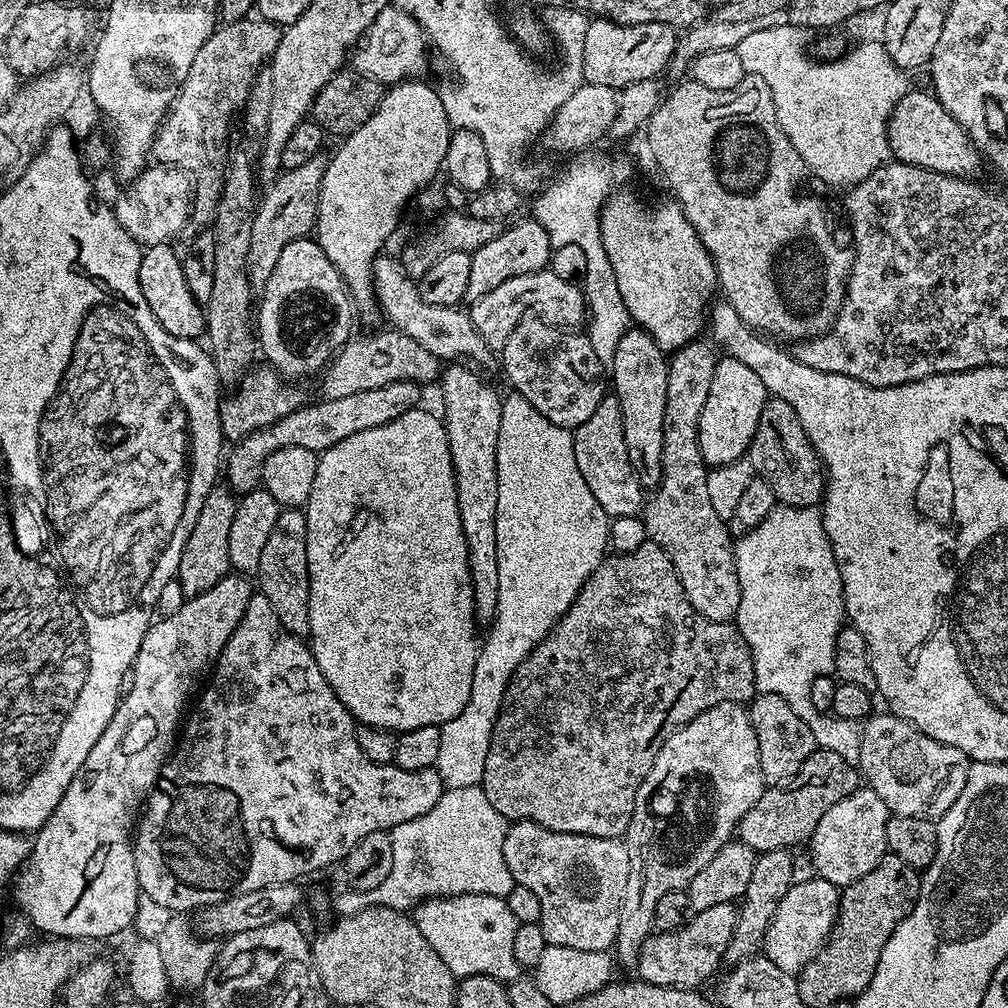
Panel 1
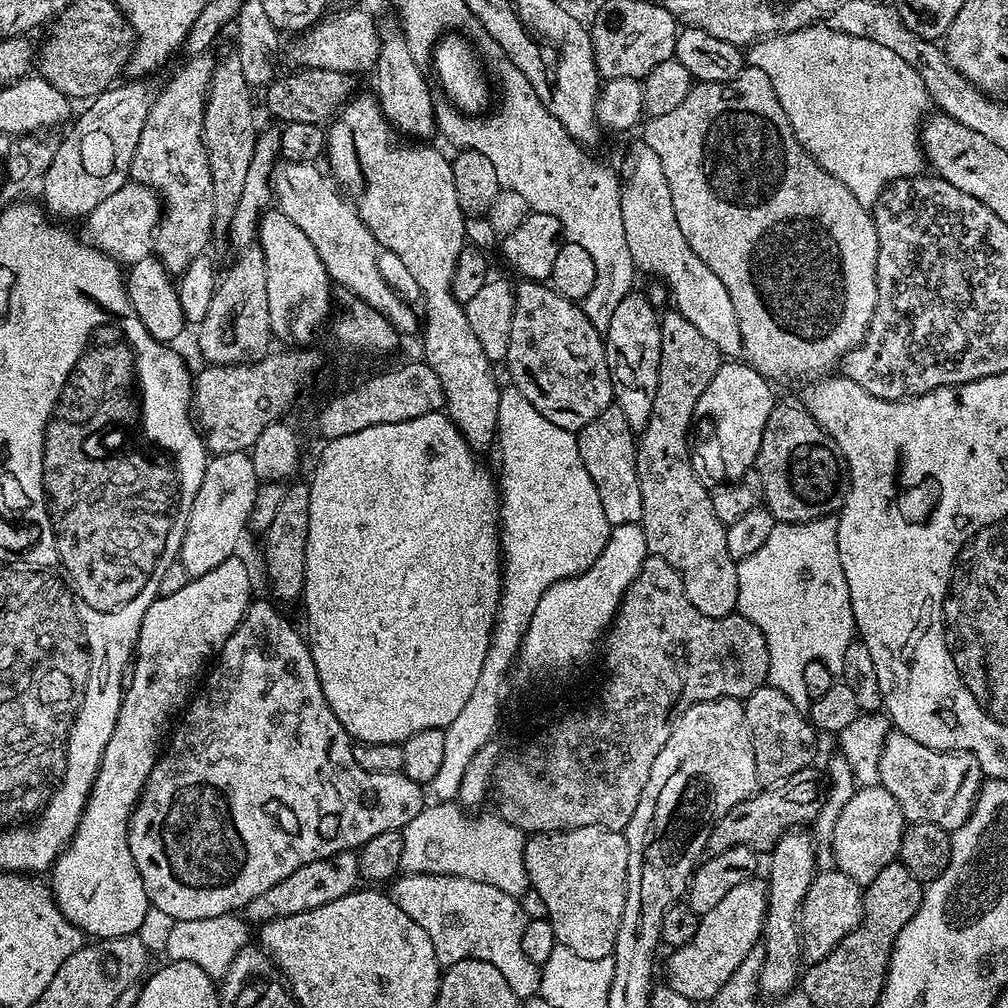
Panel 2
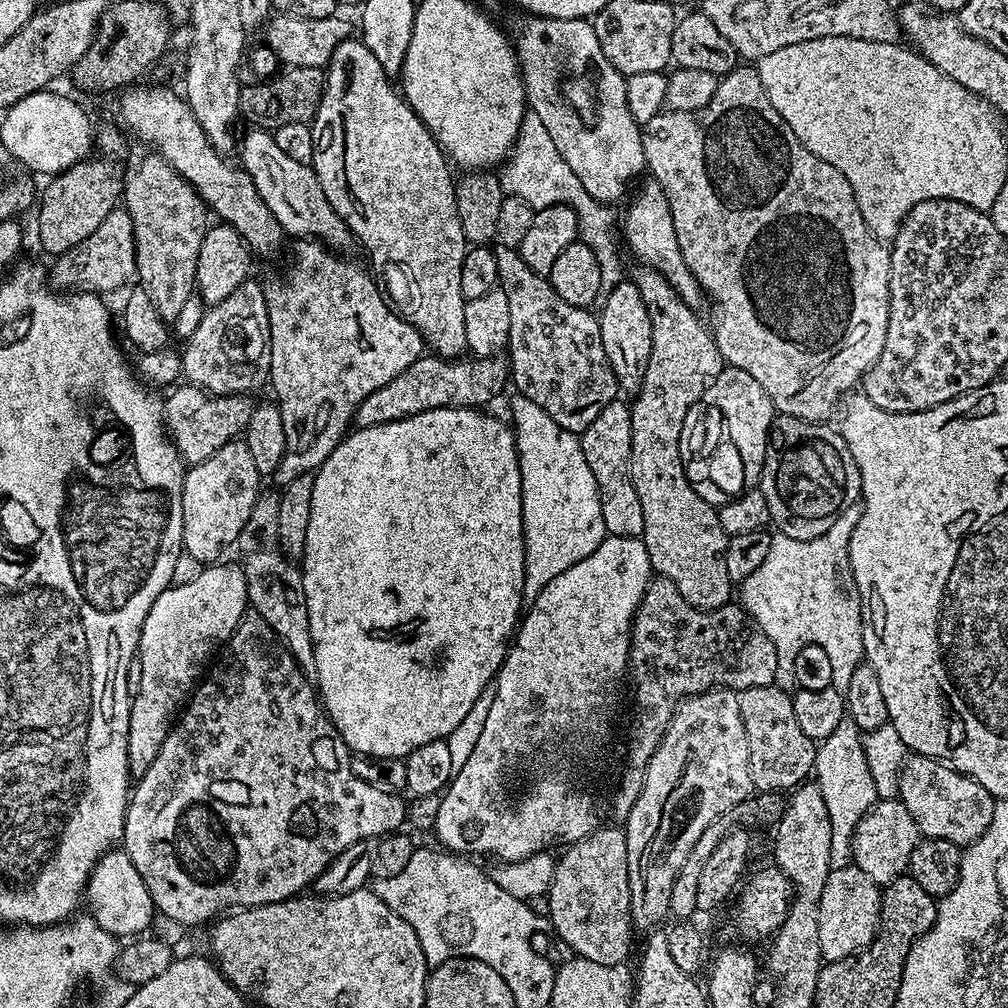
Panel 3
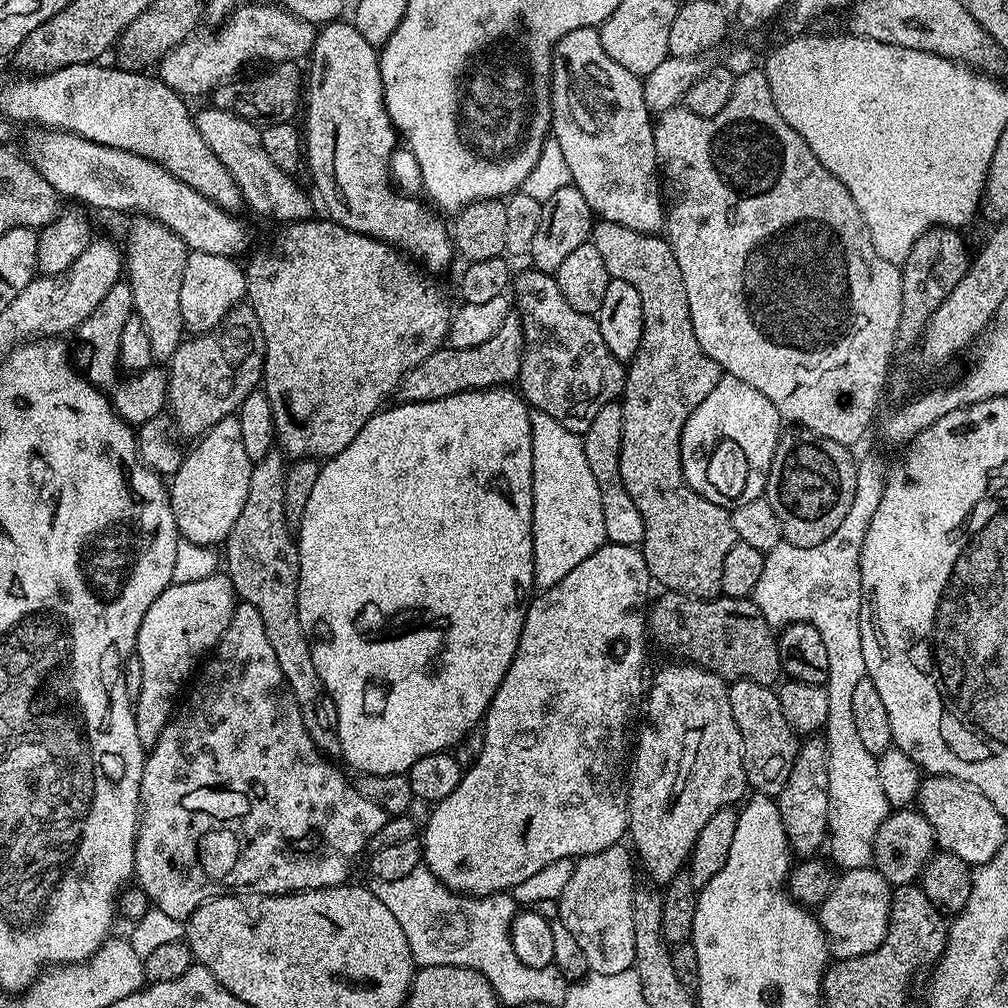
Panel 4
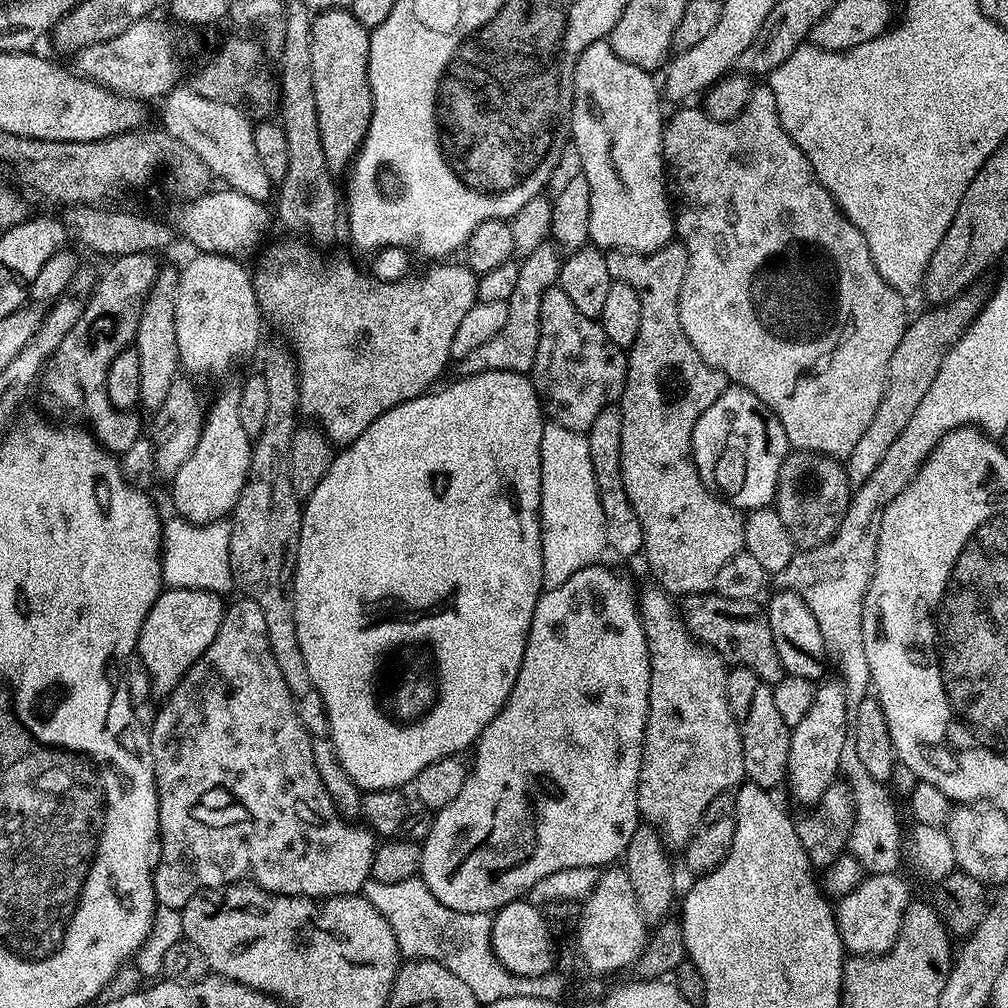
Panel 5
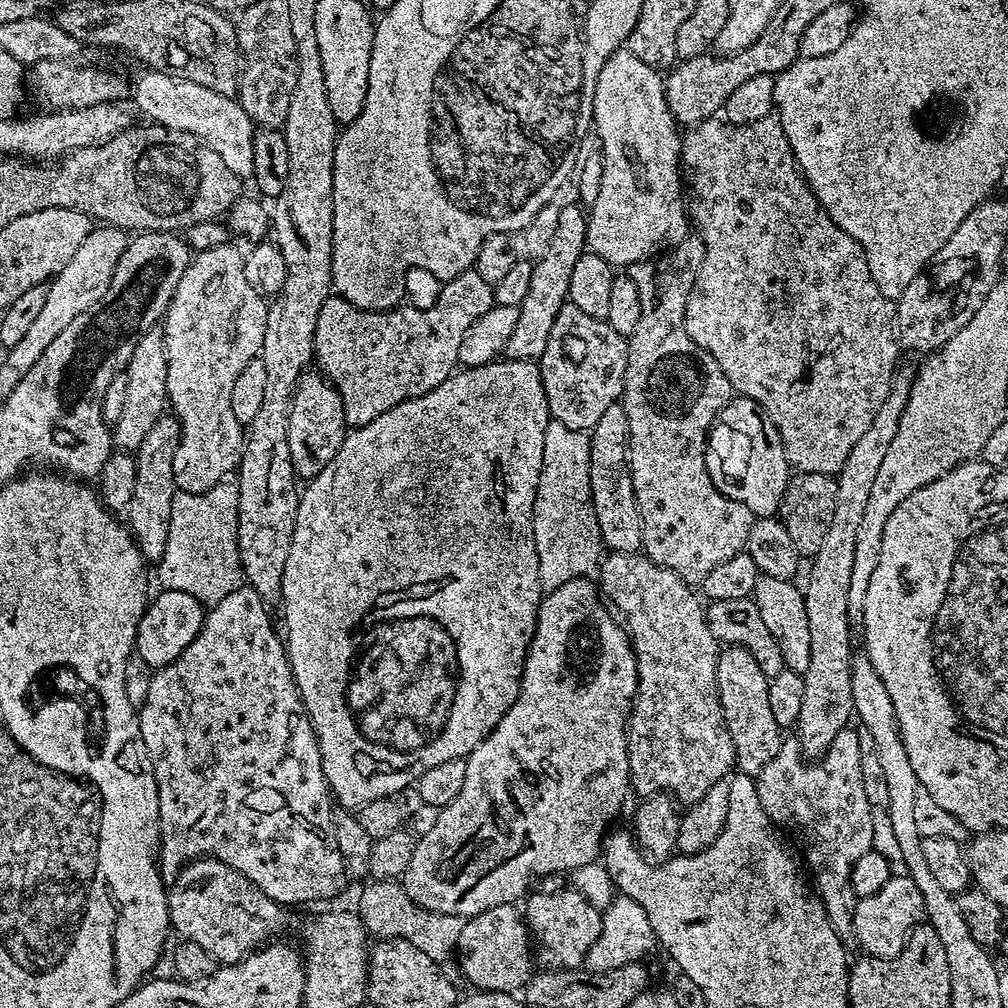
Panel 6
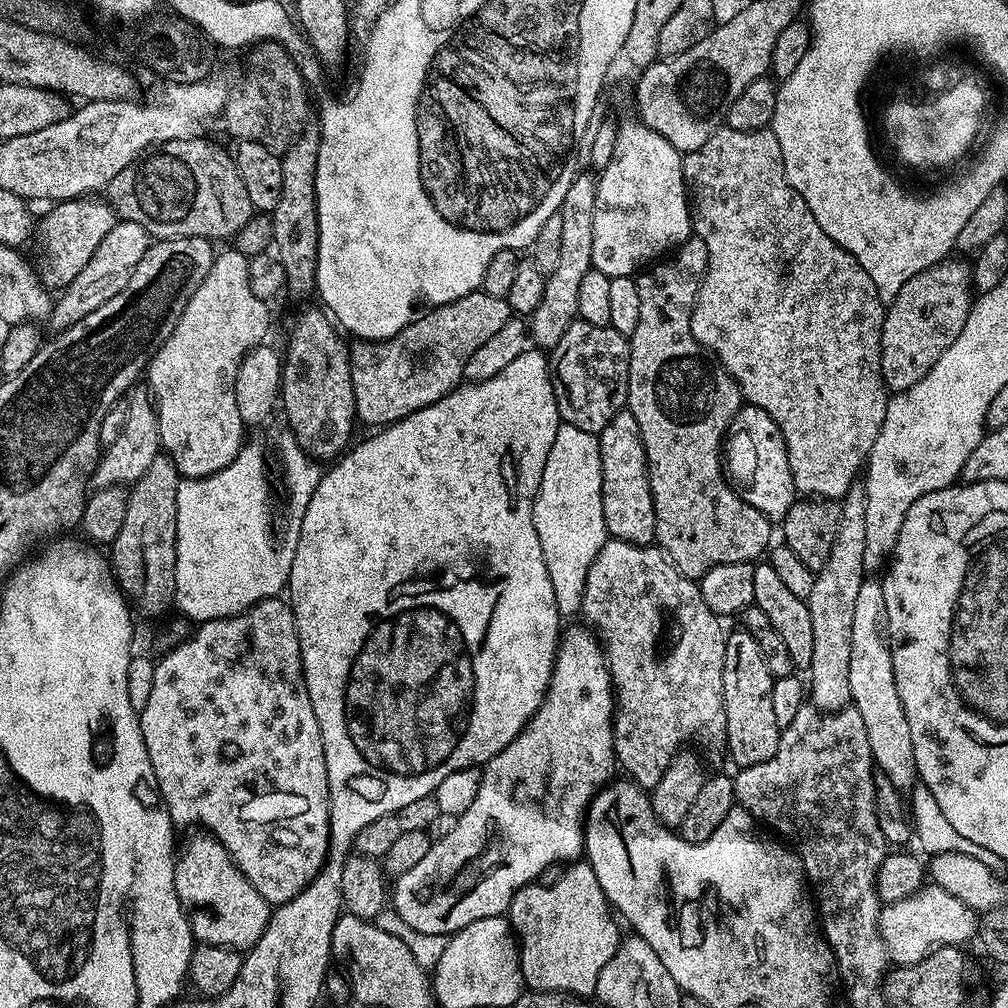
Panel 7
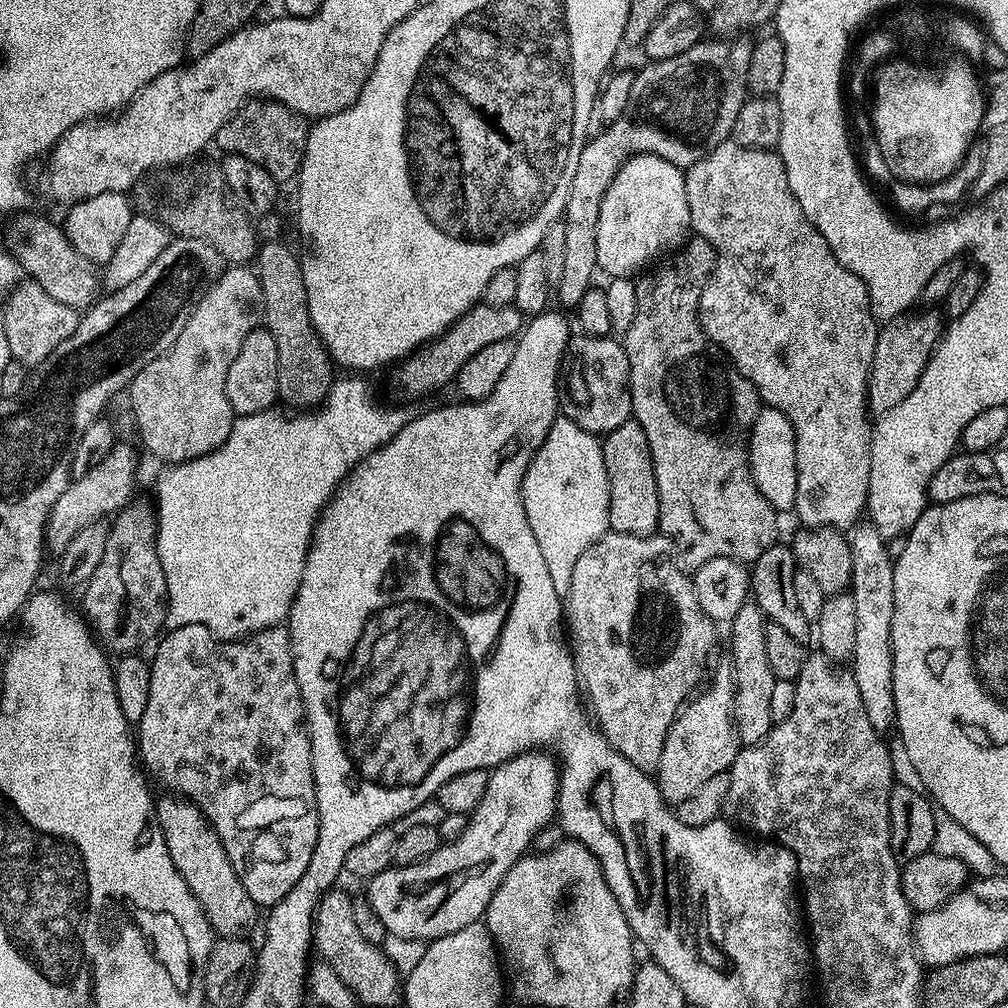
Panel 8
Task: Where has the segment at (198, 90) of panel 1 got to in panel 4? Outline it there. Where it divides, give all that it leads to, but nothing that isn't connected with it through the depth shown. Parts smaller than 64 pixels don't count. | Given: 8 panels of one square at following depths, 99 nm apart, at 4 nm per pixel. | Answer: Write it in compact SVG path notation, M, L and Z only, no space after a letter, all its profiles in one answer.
M147 214L137 215L133 220L136 221L128 228L126 283L132 287L134 314L146 326L146 335L150 337L153 361L167 362L186 336L182 318L182 274L186 274L190 244L178 233L171 232L165 221Z

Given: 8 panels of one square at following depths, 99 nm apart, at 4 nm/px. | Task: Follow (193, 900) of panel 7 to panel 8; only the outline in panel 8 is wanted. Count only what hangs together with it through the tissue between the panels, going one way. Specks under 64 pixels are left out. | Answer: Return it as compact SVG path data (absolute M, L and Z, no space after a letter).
M179 794L164 795L168 796L161 795L157 799L156 817L162 826L162 834L166 838L166 846L178 874L182 874L186 886L190 886L190 890L198 898L213 933L221 937L243 933L243 928L248 928L255 922L258 905L246 892L246 886L242 886L215 828L197 804Z

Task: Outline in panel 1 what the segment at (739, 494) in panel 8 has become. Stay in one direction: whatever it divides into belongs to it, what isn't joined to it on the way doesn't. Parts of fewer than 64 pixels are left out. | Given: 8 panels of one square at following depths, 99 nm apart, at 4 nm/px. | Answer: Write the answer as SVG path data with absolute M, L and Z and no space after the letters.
M697 338L671 353L666 378L666 418L664 419L664 441L662 442L662 478L660 485L651 493L642 513L644 528L648 539L654 541L674 562L674 570L690 598L690 606L714 622L727 624L735 621L740 601L740 583L736 569L734 536L728 533L729 525L718 518L714 506L710 506L710 497L706 490L706 478L709 465L704 463L702 450L698 446L698 418L702 418L702 409L706 405L706 394L710 394L710 381L714 378L714 366L718 356L711 343L703 344Z

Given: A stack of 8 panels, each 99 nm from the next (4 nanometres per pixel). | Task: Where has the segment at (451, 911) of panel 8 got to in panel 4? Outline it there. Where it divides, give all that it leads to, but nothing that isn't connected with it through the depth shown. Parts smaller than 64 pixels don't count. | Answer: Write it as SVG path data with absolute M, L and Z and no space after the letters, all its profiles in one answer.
M605 543L598 550L594 550L594 554L590 554L590 558L586 558L586 562L578 562L578 566L574 566L574 570L570 570L570 574L566 574L566 578L562 578L562 582L558 582L554 586L543 589L539 594L533 595L529 605L528 613L524 619L522 626L522 638L518 638L518 650L514 650L514 662L510 662L510 670L506 670L506 678L502 678L502 686L498 686L498 690L494 694L494 698L490 702L488 712L485 714L482 727L484 729L484 745L482 746L482 754L478 754L476 761L472 763L472 767L467 769L461 775L458 786L454 790L454 794L450 794L444 800L439 801L435 805L436 808L428 816L428 825L422 828L422 860L428 869L448 887L451 892L459 892L466 896L493 896L495 892L508 892L512 888L520 888L526 878L530 878L533 874L538 874L538 870L542 870L546 866L550 866L559 860L569 858L579 858L596 854L602 850L606 850L610 846L621 843L625 839L628 831L628 790L629 785L626 783L626 769L630 764L630 740L628 744L628 723L632 720L632 715L636 712L636 703L641 703L642 697L646 692L646 676L644 680L644 636L646 640L646 625L648 622L648 614L650 608L650 595L648 596L648 584L650 585L650 577L648 575L648 567L646 566L646 558L643 551L639 547L631 548L630 546L622 546L621 544Z

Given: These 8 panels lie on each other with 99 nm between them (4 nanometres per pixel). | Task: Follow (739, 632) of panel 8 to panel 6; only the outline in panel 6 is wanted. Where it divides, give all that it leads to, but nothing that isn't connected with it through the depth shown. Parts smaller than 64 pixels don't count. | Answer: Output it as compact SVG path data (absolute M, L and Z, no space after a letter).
M733 644L725 647L718 658L718 698L722 702L724 721L734 742L736 768L745 776L753 778L780 752L782 729L774 722L770 711L770 677L762 674L754 654L742 646Z

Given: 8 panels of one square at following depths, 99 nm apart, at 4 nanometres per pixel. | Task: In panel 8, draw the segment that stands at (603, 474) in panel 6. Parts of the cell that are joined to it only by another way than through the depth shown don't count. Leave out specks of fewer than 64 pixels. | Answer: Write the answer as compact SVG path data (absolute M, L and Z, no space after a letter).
M634 418L622 422L618 430L609 432L603 437L602 447L610 486L609 529L638 538L657 535L660 527L658 486L654 482L652 455L642 426Z

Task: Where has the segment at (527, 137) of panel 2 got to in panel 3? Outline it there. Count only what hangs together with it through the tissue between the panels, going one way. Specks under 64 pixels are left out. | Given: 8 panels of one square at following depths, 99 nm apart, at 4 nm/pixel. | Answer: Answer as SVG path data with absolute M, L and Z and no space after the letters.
M525 111L524 121L518 130L518 138L512 146L498 172L500 185L505 196L517 196L522 198L534 210L554 206L555 204L569 204L576 211L578 218L578 235L581 243L594 250L601 271L601 283L599 287L597 303L604 303L610 290L621 283L626 272L622 270L620 247L618 236L614 234L614 226L618 224L618 216L612 213L613 209L607 204L600 203L578 182L574 170L566 166L566 158L558 154L558 146L554 146L554 138L542 126L542 118L538 118L532 111Z

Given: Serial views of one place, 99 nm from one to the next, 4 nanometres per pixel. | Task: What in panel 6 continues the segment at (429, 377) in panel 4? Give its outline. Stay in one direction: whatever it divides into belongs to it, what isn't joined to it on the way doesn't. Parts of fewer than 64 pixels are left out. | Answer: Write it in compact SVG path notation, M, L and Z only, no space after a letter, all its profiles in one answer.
M561 214L542 250L527 261L526 298L522 298L518 323L514 326L514 334L510 334L510 342L504 348L507 359L539 361L542 350L546 350L550 330L554 330L554 322L562 306L568 303L570 266L574 266L574 258L581 250L581 225L571 215Z

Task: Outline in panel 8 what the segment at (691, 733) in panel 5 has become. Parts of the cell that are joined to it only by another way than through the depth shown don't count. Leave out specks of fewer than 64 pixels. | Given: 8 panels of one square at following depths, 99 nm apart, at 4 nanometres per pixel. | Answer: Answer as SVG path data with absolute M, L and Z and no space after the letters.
M611 530L605 532L603 538L594 542L594 546L590 546L590 550L586 550L586 554L582 554L582 558L578 558L578 563L574 566L574 578L570 578L570 590L562 612L566 617L566 636L570 641L572 661L576 664L576 675L586 693L586 700L590 708L590 703L592 703L591 711L594 713L595 723L604 733L605 738L627 760L634 762L634 766L638 766L638 770L649 774L655 773L658 762L662 758L662 746L666 742L666 734L670 730L670 726L676 721L676 715L679 714L689 697L701 687L702 681L709 671L708 659L711 658L712 647L716 644L716 628L718 628L717 621L709 618L702 610L702 606L698 606L698 594L694 594L692 576L674 559L671 540L663 534L638 538Z

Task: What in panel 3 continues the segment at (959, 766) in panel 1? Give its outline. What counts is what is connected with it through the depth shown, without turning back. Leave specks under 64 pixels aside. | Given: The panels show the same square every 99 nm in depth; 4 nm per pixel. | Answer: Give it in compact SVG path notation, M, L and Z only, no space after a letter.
M909 755L901 770L898 798L910 810L921 837L942 838L961 846L973 844L990 826L996 800L974 778L962 774L951 764L933 756Z

